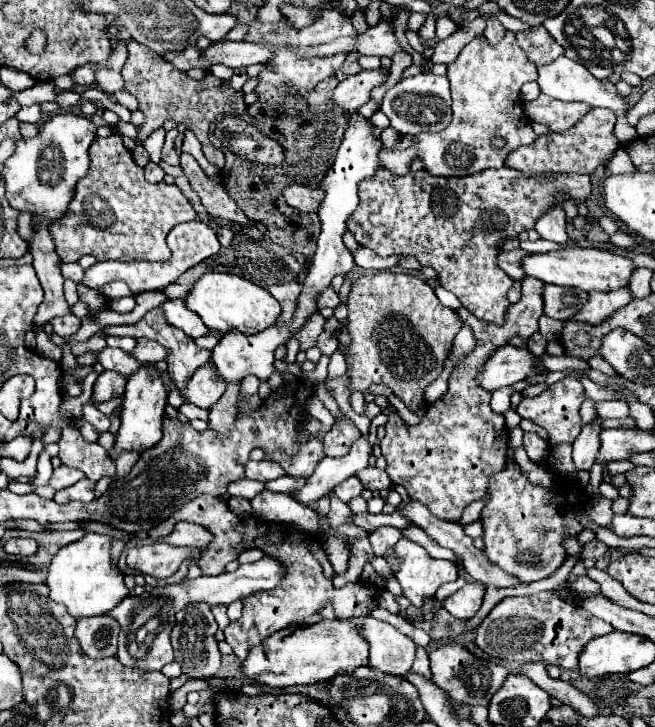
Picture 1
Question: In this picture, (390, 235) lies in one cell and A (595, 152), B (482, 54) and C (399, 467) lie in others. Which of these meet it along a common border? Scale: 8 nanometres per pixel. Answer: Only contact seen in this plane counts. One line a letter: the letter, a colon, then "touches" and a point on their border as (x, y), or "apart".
A: touches (543, 174)
B: touches (463, 175)
C: touches (485, 321)

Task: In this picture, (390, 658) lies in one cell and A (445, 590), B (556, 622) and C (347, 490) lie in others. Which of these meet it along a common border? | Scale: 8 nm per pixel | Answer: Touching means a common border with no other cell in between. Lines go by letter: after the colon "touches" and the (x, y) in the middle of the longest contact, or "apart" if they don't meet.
A: apart
B: apart
C: apart

